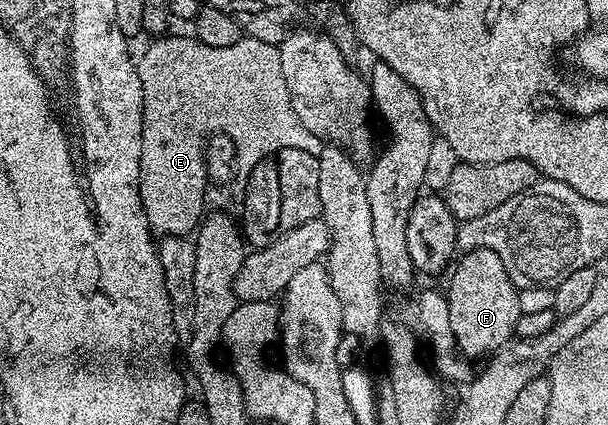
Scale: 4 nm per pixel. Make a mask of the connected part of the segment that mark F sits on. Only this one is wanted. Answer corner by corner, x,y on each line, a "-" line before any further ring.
486,246
464,251
456,259
452,270
447,297
449,324
457,338
457,349
469,358
484,359
502,346
508,346
515,335
516,321
522,313
519,308
519,286
513,283
516,281
511,277
503,260
499,260
497,253

